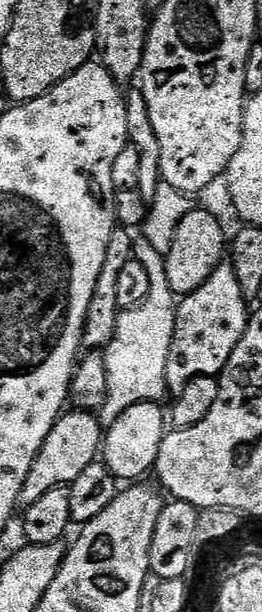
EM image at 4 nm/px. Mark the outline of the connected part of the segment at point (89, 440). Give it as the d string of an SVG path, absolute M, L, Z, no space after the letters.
M73 409L61 414L50 435L46 435L46 443L42 443L42 451L38 451L30 475L26 475L20 505L27 507L42 499L46 491L54 491L54 487L71 485L74 479L78 479L78 475L82 475L86 467L90 467L90 463L98 460L101 453L102 423L95 414Z

